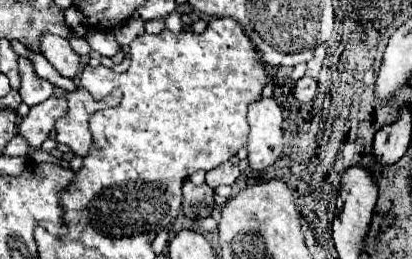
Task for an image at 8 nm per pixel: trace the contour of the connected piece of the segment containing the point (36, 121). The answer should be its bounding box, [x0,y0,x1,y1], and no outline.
[17,97,65,159]

